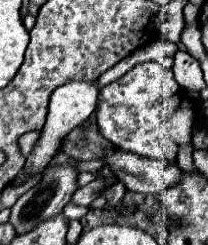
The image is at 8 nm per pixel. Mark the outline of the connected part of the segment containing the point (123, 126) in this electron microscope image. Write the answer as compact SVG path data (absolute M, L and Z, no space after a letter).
M147 61L147 63L135 65L123 77L105 85L99 91L95 119L101 135L107 141L111 141L115 147L129 149L137 155L163 159L167 163L177 165L179 145L169 137L167 123L169 123L169 117L179 111L185 97L187 97L187 91L183 91L179 83L173 79L173 71L161 67L155 61Z

